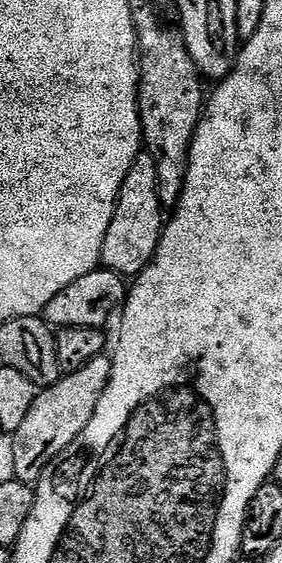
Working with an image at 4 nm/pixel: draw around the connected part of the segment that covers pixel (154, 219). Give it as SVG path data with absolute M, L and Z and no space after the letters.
M141 153L132 164L128 176L124 176L124 184L120 188L118 207L112 216L112 224L108 224L108 236L104 236L101 265L107 270L133 279L152 261L156 248L160 244L164 225L164 208L156 192L156 164L154 157Z

